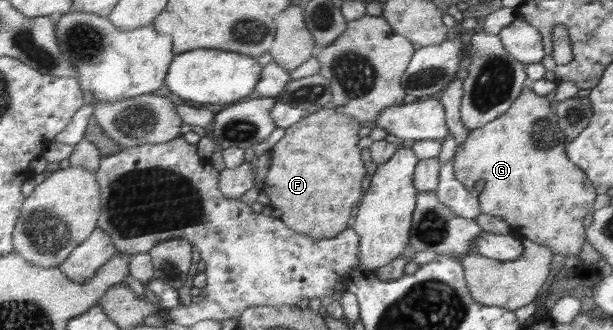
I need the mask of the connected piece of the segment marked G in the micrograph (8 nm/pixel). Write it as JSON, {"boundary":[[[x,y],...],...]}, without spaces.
{"boundary":[[[524,87],[518,98],[502,116],[480,128],[471,130],[466,140],[457,147],[453,158],[454,176],[466,187],[466,190],[476,189],[478,191],[480,212],[505,220],[511,226],[512,231],[520,234],[520,238],[526,237],[536,244],[547,246],[554,251],[555,255],[577,255],[584,245],[582,220],[592,210],[597,192],[594,192],[593,183],[590,182],[585,171],[570,158],[566,158],[564,144],[557,146],[558,140],[555,138],[553,128],[547,126],[539,131],[538,146],[542,146],[543,150],[534,148],[534,140],[532,140],[534,122],[540,118],[546,118],[550,112],[552,112],[550,102],[545,96]]]}

